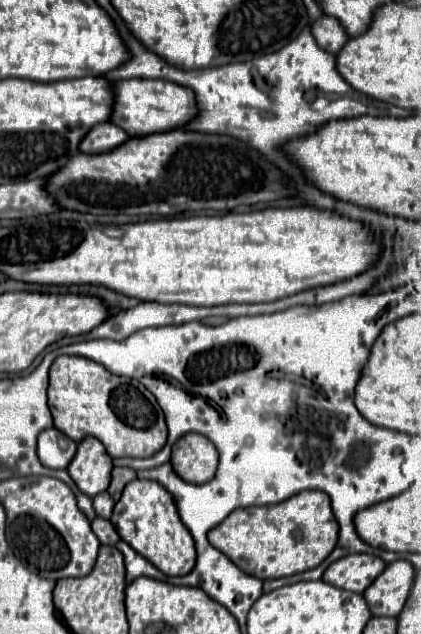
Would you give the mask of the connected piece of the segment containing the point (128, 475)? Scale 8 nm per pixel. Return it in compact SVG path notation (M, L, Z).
M115 467L113 473L111 473L111 485L109 485L109 495L119 501L121 499L121 493L125 489L127 483L131 483L133 479L137 479L137 473L133 469L127 469L127 467Z

